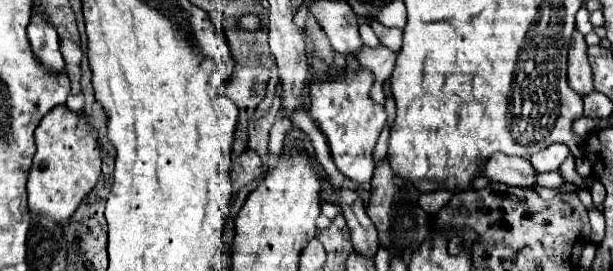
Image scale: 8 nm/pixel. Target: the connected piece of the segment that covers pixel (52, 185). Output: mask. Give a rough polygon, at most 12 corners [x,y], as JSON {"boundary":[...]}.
{"boundary":[[57,105],[35,129],[29,209],[67,223],[101,175],[97,129]]}

